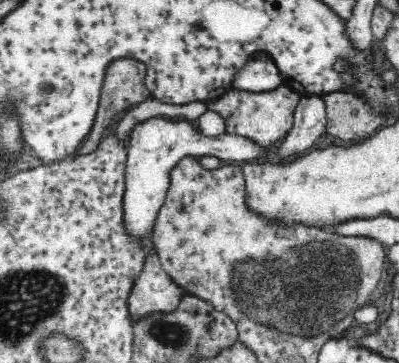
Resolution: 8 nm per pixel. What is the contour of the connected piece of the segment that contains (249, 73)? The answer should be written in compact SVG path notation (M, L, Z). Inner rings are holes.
M258 56L246 63L243 69L235 74L233 89L246 91L249 94L265 94L282 85L279 70L271 59Z

